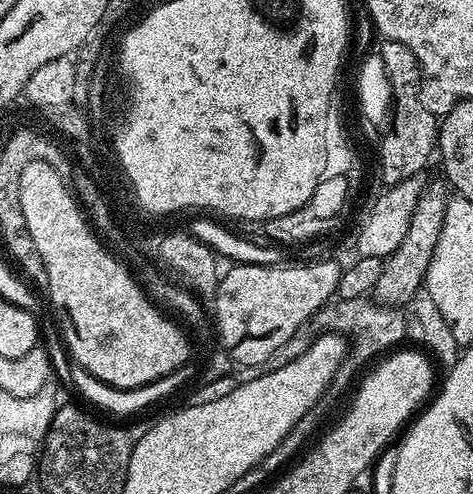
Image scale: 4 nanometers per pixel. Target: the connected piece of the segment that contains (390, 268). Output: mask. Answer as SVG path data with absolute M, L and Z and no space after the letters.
M429 182L420 195L420 203L416 207L410 227L403 237L401 245L381 266L380 275L372 290L373 298L379 305L405 307L423 286L424 277L430 265L434 249L440 237L443 214L446 213L449 196L444 195L446 187L443 182Z

